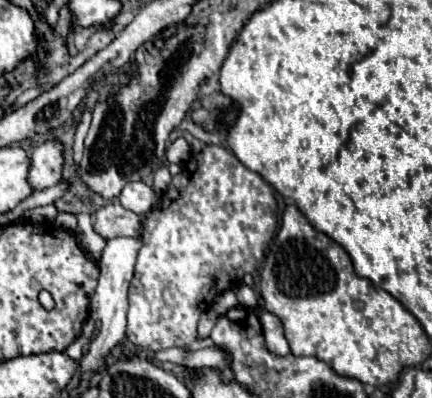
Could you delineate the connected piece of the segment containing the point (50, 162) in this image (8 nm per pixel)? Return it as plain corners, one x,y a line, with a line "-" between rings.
43,142
31,152
31,170
29,170
29,186
33,192
55,186
61,178
61,146
55,142

